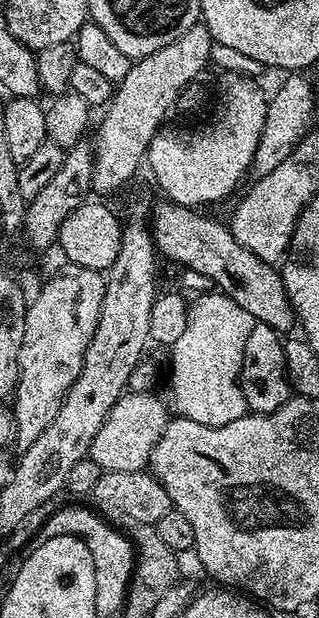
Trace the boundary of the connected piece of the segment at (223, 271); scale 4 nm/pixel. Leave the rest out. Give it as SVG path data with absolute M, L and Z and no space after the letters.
M162 199L162 202L152 209L152 232L154 243L159 254L162 253L170 261L175 261L178 265L187 265L194 273L199 273L202 277L207 277L210 281L215 281L217 288L226 296L231 297L248 315L252 315L255 322L266 325L274 329L279 335L286 335L291 332L290 328L295 328L296 316L292 303L288 299L288 291L282 282L282 274L275 266L269 265L264 259L252 255L248 247L240 247L232 235L229 224L213 221L210 217L205 217L205 212L188 205L175 205L169 199Z

